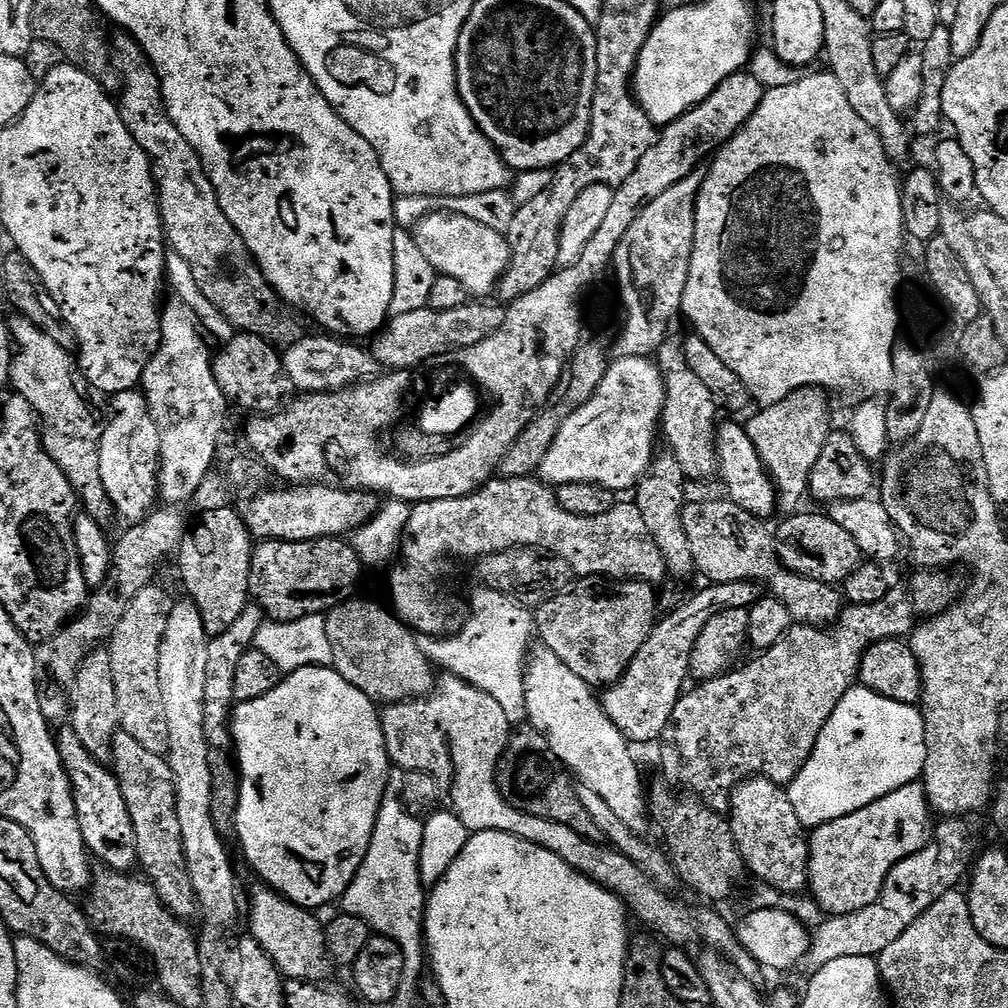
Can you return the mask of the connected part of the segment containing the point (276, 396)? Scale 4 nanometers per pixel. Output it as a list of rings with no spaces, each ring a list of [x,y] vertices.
[[[236,334],[233,340],[223,341],[224,349],[215,353],[212,373],[233,409],[241,408],[247,414],[271,414],[285,403],[286,377],[282,356],[275,347],[247,334]]]

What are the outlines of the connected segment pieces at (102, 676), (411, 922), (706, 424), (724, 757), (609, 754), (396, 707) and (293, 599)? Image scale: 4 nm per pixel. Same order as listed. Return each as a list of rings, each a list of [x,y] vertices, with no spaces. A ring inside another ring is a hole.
[[[101,646],[84,659],[70,689],[72,695],[72,720],[70,727],[78,734],[78,742],[89,754],[101,762],[112,755],[112,743],[121,731],[118,714],[118,694],[114,694],[114,674],[110,670],[110,654]]]
[[[388,798],[381,804],[378,810],[378,818],[376,819],[376,825],[374,826],[374,834],[370,838],[370,850],[366,850],[366,858],[362,858],[362,866],[358,866],[358,874],[354,874],[354,878],[350,882],[350,886],[344,891],[342,897],[343,915],[353,916],[358,918],[362,922],[366,922],[366,926],[377,936],[385,936],[390,938],[394,942],[398,942],[398,946],[402,950],[402,958],[404,959],[404,977],[400,983],[400,995],[398,997],[399,1003],[408,1004],[415,996],[418,996],[418,986],[416,990],[416,979],[419,978],[423,972],[426,972],[426,945],[422,935],[422,929],[424,927],[424,905],[426,903],[426,888],[421,884],[419,878],[419,850],[422,845],[423,823],[414,819],[414,817],[404,809],[404,805],[400,803],[399,799]]]
[[[668,338],[658,351],[660,377],[664,380],[664,412],[660,415],[662,436],[668,439],[671,459],[678,462],[685,477],[692,480],[708,480],[718,472],[716,463],[716,430],[718,405],[706,385],[686,366],[683,343]]]
[[[932,570],[920,574],[924,576],[912,576],[908,580],[908,589],[889,587],[882,602],[845,607],[835,624],[827,630],[811,624],[796,624],[774,647],[761,651],[757,655],[760,657],[750,661],[745,668],[737,666],[723,676],[700,682],[697,688],[689,687],[674,706],[670,722],[666,722],[666,730],[658,741],[663,779],[704,801],[712,810],[727,809],[733,790],[749,778],[768,780],[781,786],[791,784],[802,766],[806,766],[830,714],[834,714],[838,702],[842,702],[845,694],[857,683],[860,659],[866,650],[883,640],[911,637],[918,618],[938,616],[951,608],[962,595],[962,580],[960,584],[959,578],[952,574],[948,570]]]
[[[543,646],[537,649],[536,661],[527,665],[524,674],[527,723],[538,729],[546,742],[550,742],[550,750],[556,755],[556,759],[583,787],[589,788],[602,802],[606,802],[606,806],[610,806],[610,810],[614,810],[614,814],[618,814],[618,818],[622,818],[622,822],[626,822],[630,830],[643,833],[644,816],[646,820],[646,788],[640,785],[640,774],[636,770],[636,760],[632,757],[633,749],[629,740],[604,713],[603,703],[592,693],[595,692],[593,685],[578,678],[578,674],[574,674],[574,670],[570,670],[570,666],[566,666],[558,654]]]
[[[441,675],[437,679],[434,694],[427,698],[387,705],[380,712],[380,725],[382,734],[390,737],[390,760],[395,767],[397,764],[404,772],[430,774],[430,778],[434,778],[434,782],[439,785],[445,783],[444,772],[451,768],[456,771],[452,776],[450,808],[469,833],[494,830],[502,834],[514,834],[514,838],[522,838],[526,842],[534,842],[542,846],[542,850],[558,854],[558,858],[562,858],[566,866],[578,874],[593,880],[606,891],[613,892],[629,913],[635,919],[637,916],[649,928],[645,929],[661,941],[669,940],[667,943],[672,946],[689,946],[700,939],[702,943],[709,944],[707,947],[713,953],[719,953],[725,961],[730,962],[731,967],[745,980],[752,982],[756,980],[756,975],[761,975],[760,965],[741,947],[731,923],[728,925],[720,916],[699,920],[690,909],[671,900],[672,896],[667,891],[646,878],[638,866],[634,866],[615,848],[603,843],[595,844],[568,824],[552,824],[551,819],[543,820],[529,812],[519,812],[505,802],[504,795],[496,785],[496,769],[500,767],[500,759],[508,749],[514,727],[506,720],[505,711],[498,706],[498,702],[494,702],[482,690],[456,676]]]
[[[344,538],[327,540],[261,540],[252,549],[248,595],[272,622],[319,616],[341,601],[353,599],[362,565]]]

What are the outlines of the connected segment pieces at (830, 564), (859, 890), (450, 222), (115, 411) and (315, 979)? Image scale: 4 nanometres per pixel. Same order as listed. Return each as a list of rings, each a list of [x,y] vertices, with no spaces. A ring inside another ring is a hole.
[[[800,512],[789,520],[780,524],[780,529],[775,529],[776,552],[780,555],[780,563],[789,571],[811,580],[833,586],[843,585],[850,574],[859,568],[862,563],[862,553],[858,542],[834,522],[831,515],[819,516],[816,512]]]
[[[923,783],[907,784],[882,798],[878,802],[870,802],[862,810],[854,814],[846,814],[842,818],[829,820],[820,828],[811,829],[808,840],[808,888],[820,908],[828,916],[854,914],[866,906],[876,903],[882,886],[886,882],[886,874],[902,862],[902,858],[910,858],[910,854],[918,854],[930,835],[934,824],[934,813],[928,806]]]
[[[444,210],[429,214],[414,228],[419,250],[441,276],[463,286],[472,298],[488,298],[497,291],[500,278],[512,263],[505,233],[482,226],[471,218],[451,215]],[[436,214],[436,215],[435,215]]]
[[[131,388],[125,392],[117,392],[111,397],[112,405],[109,406],[108,424],[103,425],[98,446],[98,474],[102,476],[102,486],[112,503],[115,515],[121,516],[124,522],[139,522],[153,511],[158,500],[158,448],[153,437],[144,427],[149,427],[150,417],[148,403],[143,391]]]
[[[259,886],[252,892],[252,909],[247,909],[246,920],[252,927],[251,939],[266,950],[285,981],[304,980],[308,984],[320,984],[334,971],[324,945],[324,924],[316,921],[311,911],[299,908],[279,892],[267,886]]]

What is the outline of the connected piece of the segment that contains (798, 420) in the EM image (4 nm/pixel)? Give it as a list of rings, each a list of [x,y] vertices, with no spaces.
[[[799,388],[786,398],[782,398],[782,402],[761,407],[760,413],[752,421],[747,421],[746,431],[750,442],[754,444],[754,450],[760,455],[765,473],[770,477],[781,505],[796,504],[803,496],[809,495],[808,482],[812,477],[814,462],[818,462],[818,454],[822,454],[822,446],[830,435],[827,399],[829,400],[829,397],[819,388]]]

